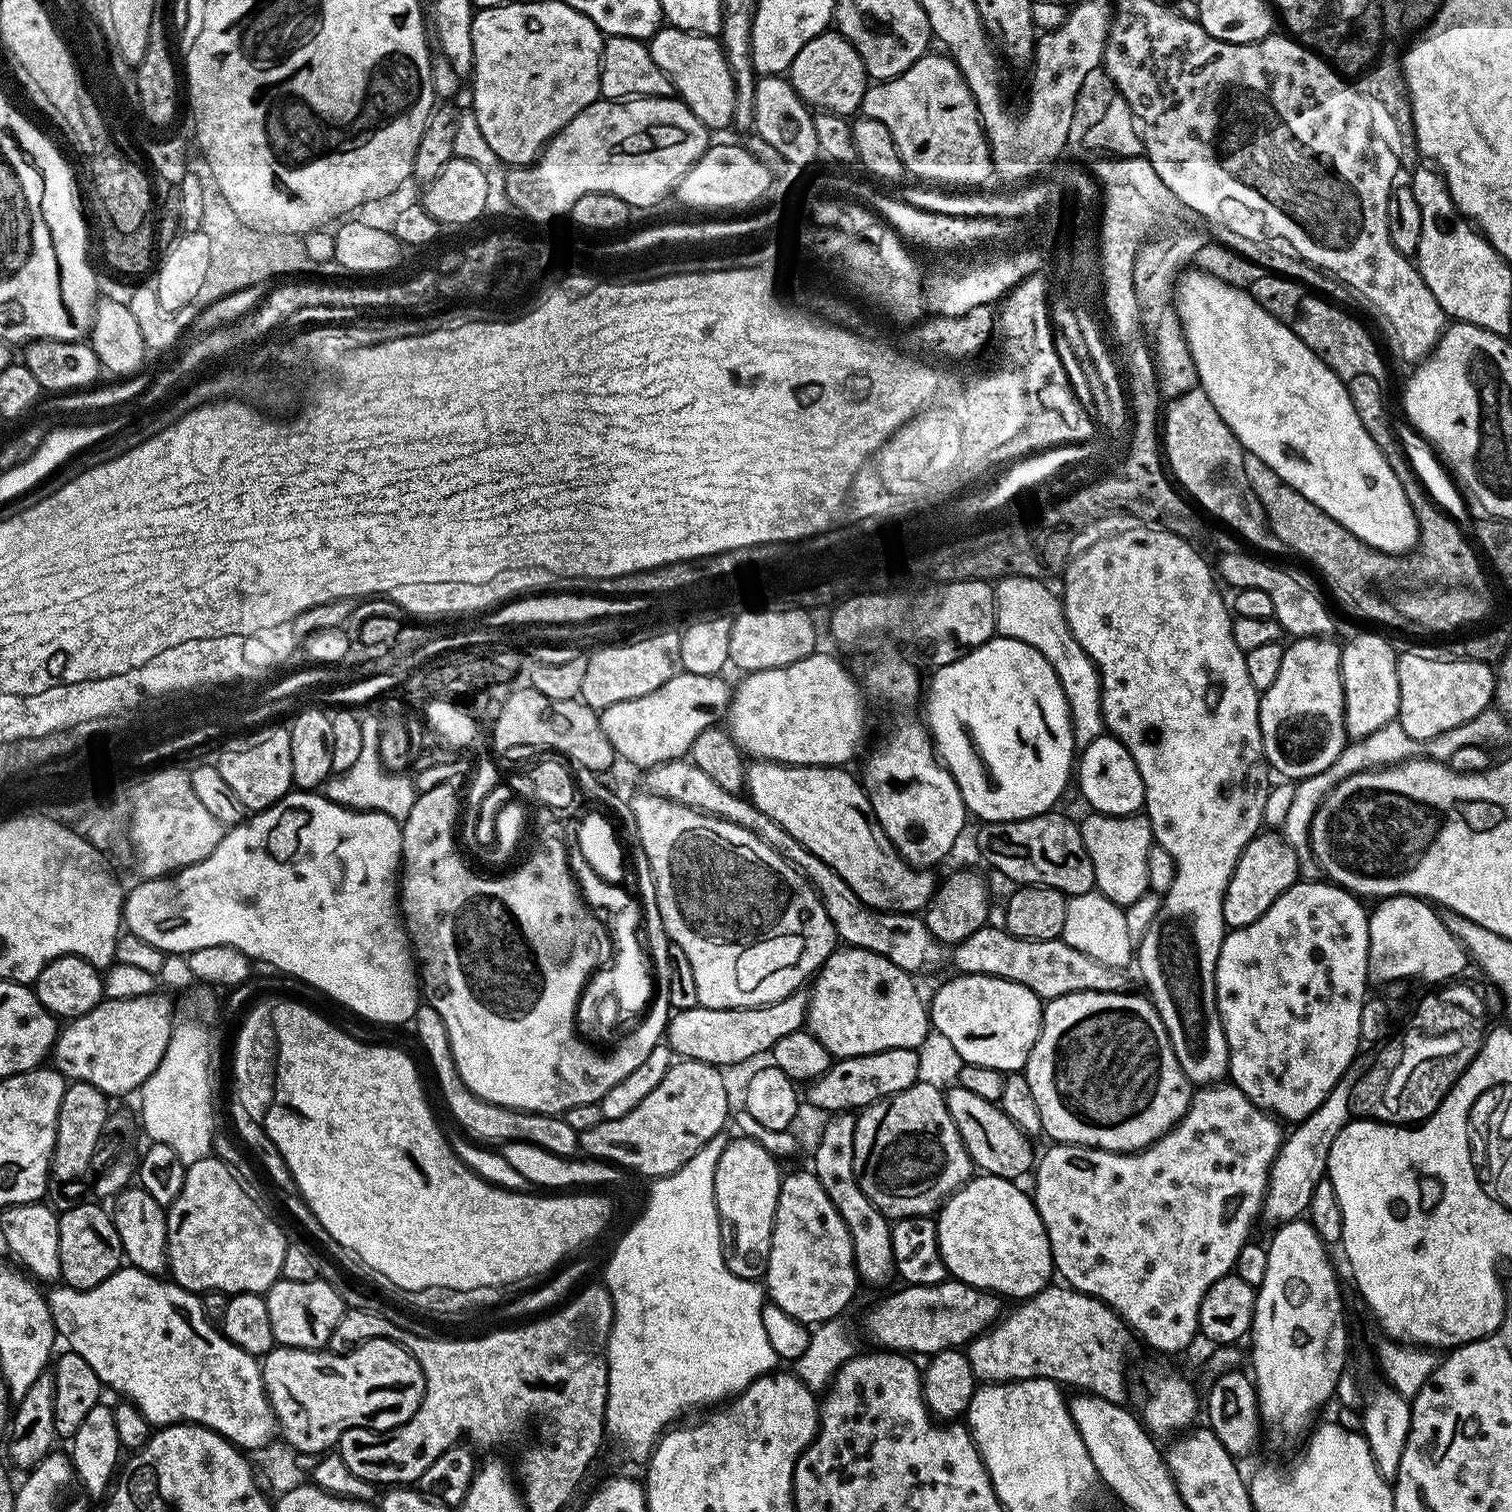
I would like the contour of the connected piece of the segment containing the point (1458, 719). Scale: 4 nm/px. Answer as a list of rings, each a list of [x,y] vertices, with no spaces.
[[[1401,651],[1396,657],[1400,711],[1398,722],[1415,740],[1429,740],[1454,726],[1470,722],[1493,703],[1496,672],[1493,665],[1477,660],[1439,660],[1420,652]]]

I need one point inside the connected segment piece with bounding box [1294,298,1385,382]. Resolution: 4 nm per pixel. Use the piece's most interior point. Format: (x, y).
(1335, 336)

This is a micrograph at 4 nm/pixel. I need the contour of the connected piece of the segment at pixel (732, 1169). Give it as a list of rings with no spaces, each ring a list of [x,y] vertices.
[[[731,1140],[724,1145],[714,1170],[716,1213],[720,1219],[720,1241],[730,1274],[757,1282],[768,1275],[772,1231],[776,1221],[776,1207],[782,1171],[777,1157],[764,1149],[757,1140]]]

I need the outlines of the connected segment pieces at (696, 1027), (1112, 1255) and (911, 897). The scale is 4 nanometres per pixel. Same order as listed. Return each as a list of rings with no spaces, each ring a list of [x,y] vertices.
[[[797,990],[773,1004],[757,1008],[682,1008],[668,1018],[666,1043],[677,1057],[707,1064],[744,1064],[755,1056],[771,1053],[774,1042],[805,1027],[809,993]]]
[[[1221,1082],[1218,1084],[1209,1084],[1207,1086],[1201,1087],[1199,1090],[1193,1091],[1192,1101],[1188,1107],[1188,1113],[1176,1123],[1174,1128],[1168,1131],[1165,1136],[1160,1137],[1160,1139],[1154,1141],[1154,1143],[1149,1144],[1147,1148],[1139,1152],[1107,1152],[1105,1148],[1088,1148],[1084,1144],[1057,1144],[1053,1143],[1052,1148],[1048,1148],[1039,1157],[1038,1163],[1034,1168],[1034,1177],[1036,1176],[1036,1192],[1034,1191],[1034,1199],[1036,1202],[1036,1209],[1038,1214],[1042,1218],[1044,1223],[1044,1229],[1048,1235],[1048,1241],[1050,1242],[1050,1250],[1052,1251],[1052,1266],[1053,1269],[1059,1270],[1060,1268],[1064,1271],[1063,1283],[1069,1288],[1075,1288],[1078,1292],[1085,1292],[1087,1296],[1094,1296],[1097,1300],[1103,1300],[1108,1307],[1112,1308],[1120,1316],[1120,1319],[1128,1325],[1129,1329],[1133,1333],[1136,1332],[1149,1344],[1152,1348],[1157,1348],[1160,1352],[1180,1352],[1183,1348],[1188,1348],[1192,1344],[1192,1339],[1197,1339],[1198,1329],[1200,1327],[1200,1307],[1202,1306],[1202,1298],[1206,1294],[1206,1290],[1210,1290],[1210,1286],[1214,1282],[1218,1282],[1218,1278],[1229,1275],[1236,1267],[1236,1259],[1238,1254],[1242,1250],[1244,1244],[1249,1243],[1250,1236],[1248,1236],[1248,1231],[1252,1228],[1252,1223],[1255,1222],[1256,1216],[1261,1215],[1262,1205],[1264,1202],[1264,1193],[1268,1191],[1268,1172],[1272,1169],[1272,1163],[1275,1160],[1275,1156],[1278,1155],[1280,1150],[1280,1145],[1285,1139],[1285,1133],[1282,1131],[1280,1133],[1280,1127],[1282,1127],[1281,1121],[1277,1117],[1262,1111],[1258,1105],[1254,1102],[1250,1102],[1250,1098],[1246,1098],[1246,1094],[1242,1094],[1242,1090],[1236,1087],[1235,1084],[1231,1082]]]
[[[756,760],[749,763],[746,768],[746,796],[752,801],[762,814],[774,818],[786,834],[798,838],[810,854],[822,858],[826,866],[838,870],[842,878],[872,908],[887,910],[889,912],[919,913],[927,908],[928,901],[938,891],[938,880],[928,870],[913,868],[900,857],[882,826],[872,815],[872,807],[868,801],[868,793],[859,779],[856,780],[850,773],[844,772],[840,766],[809,766],[806,764],[778,764],[775,760]]]

